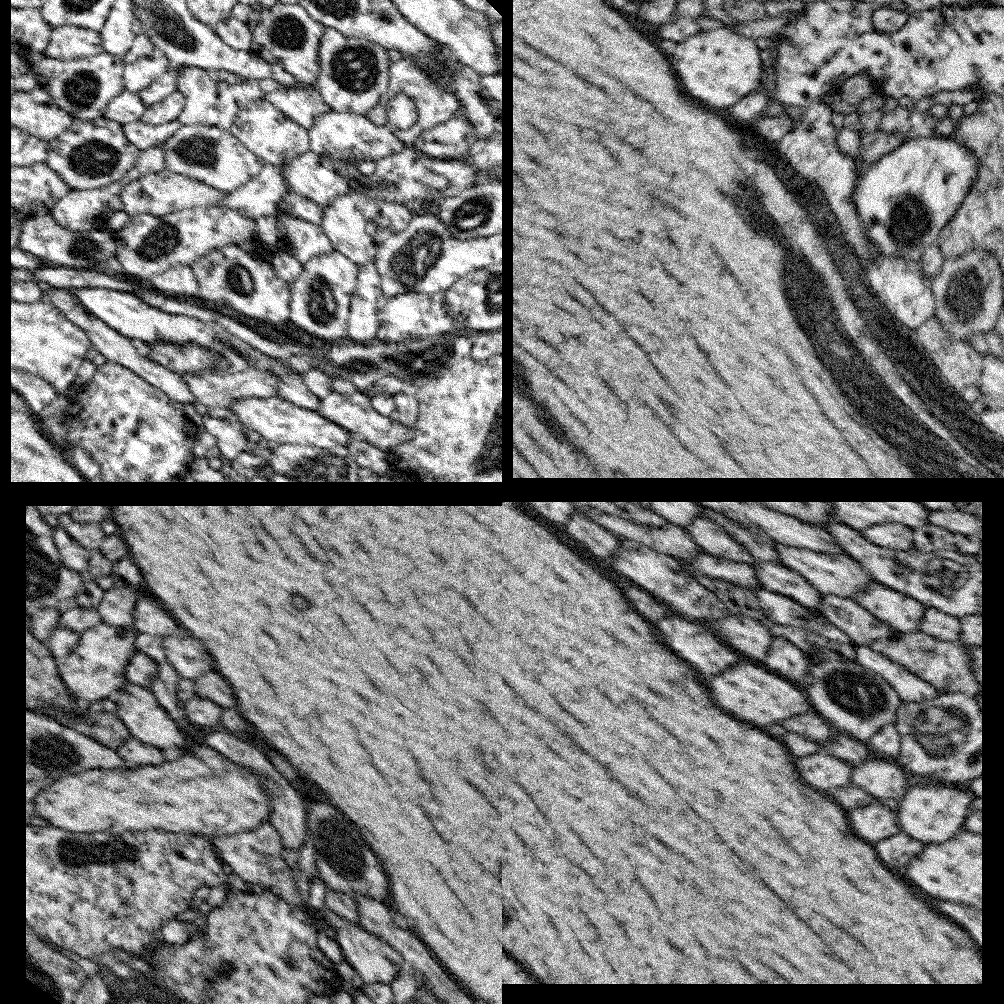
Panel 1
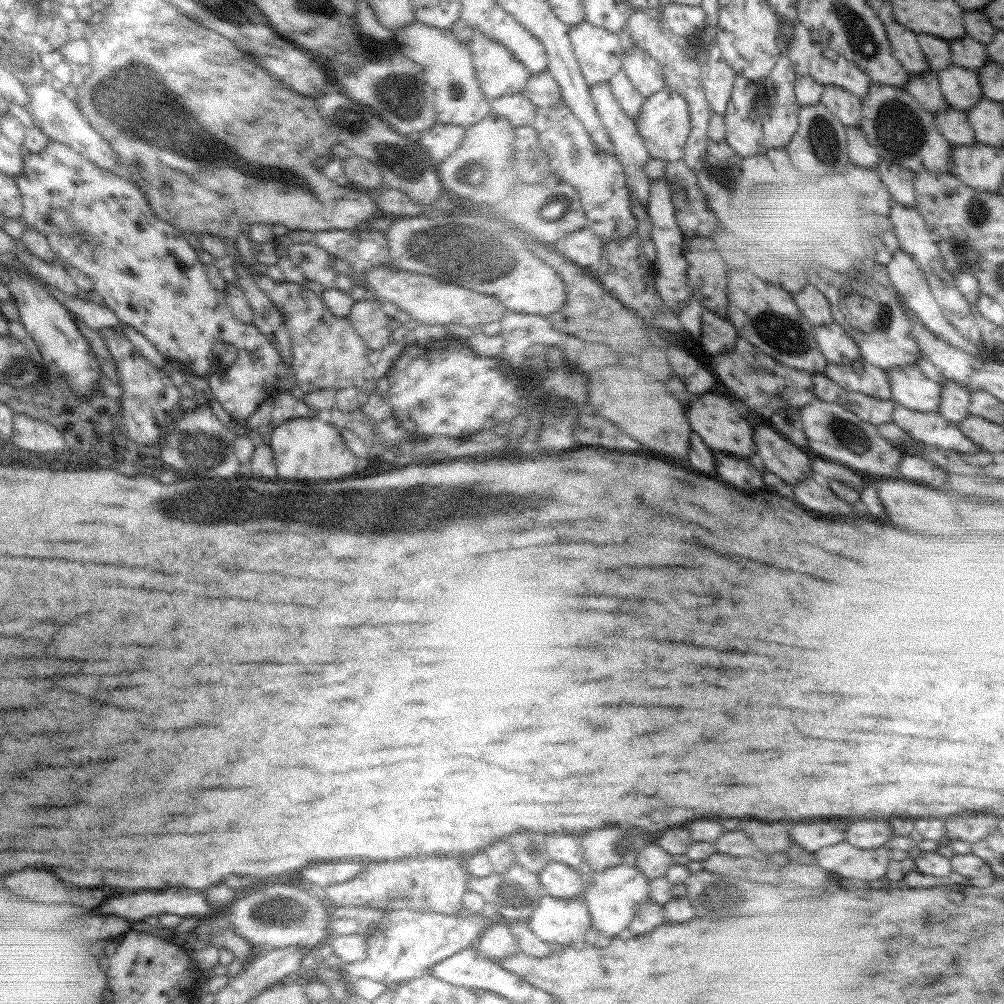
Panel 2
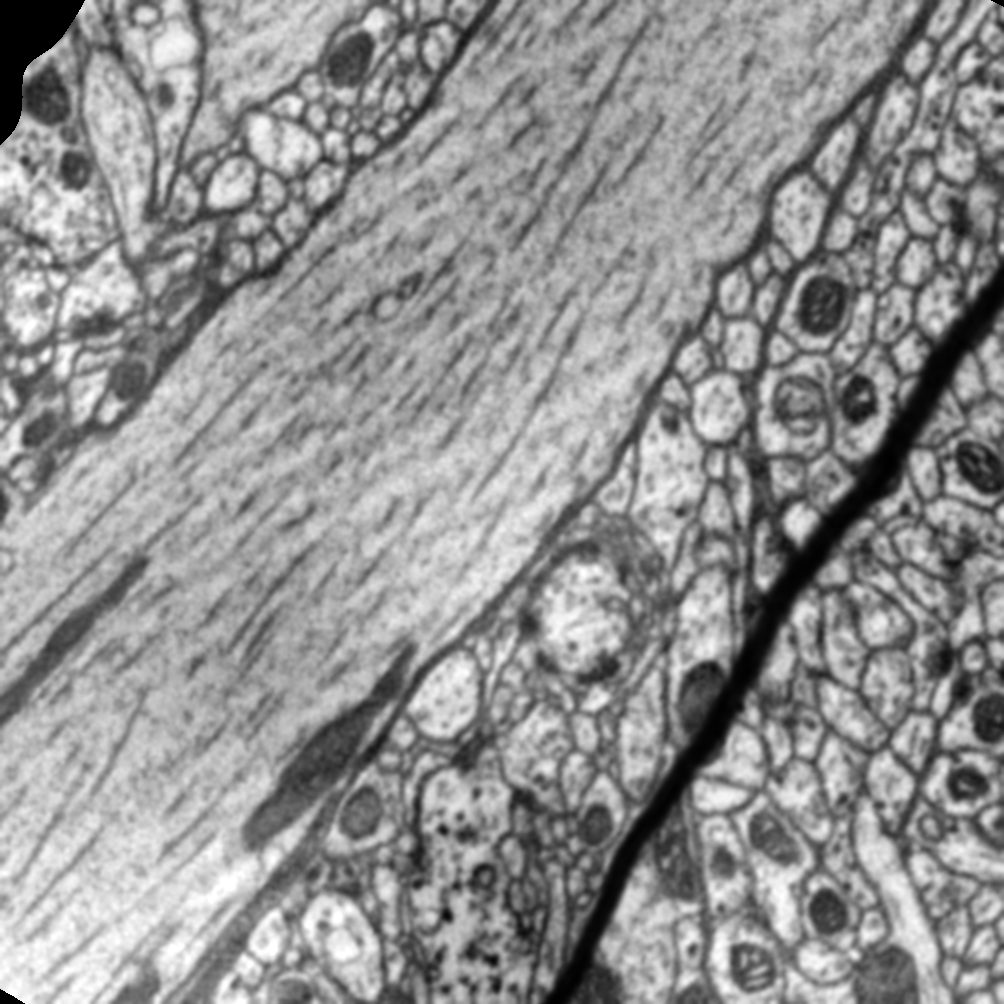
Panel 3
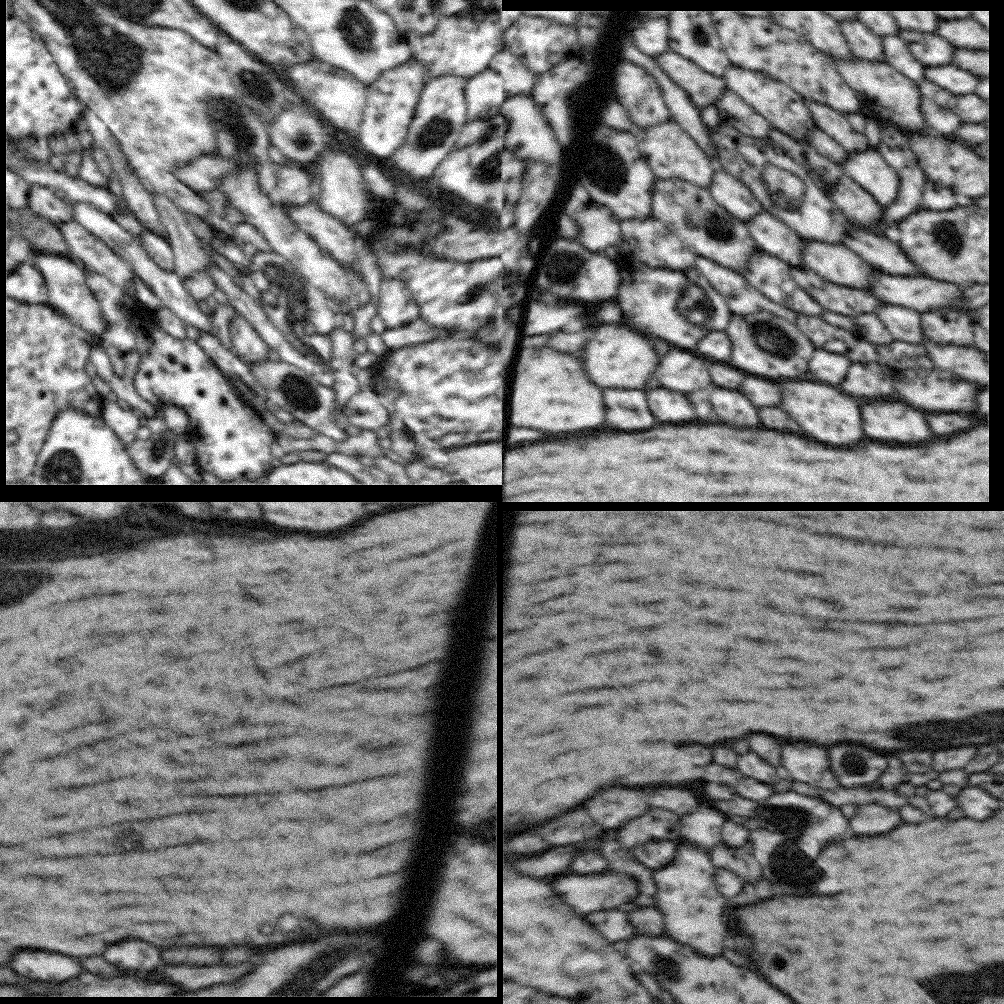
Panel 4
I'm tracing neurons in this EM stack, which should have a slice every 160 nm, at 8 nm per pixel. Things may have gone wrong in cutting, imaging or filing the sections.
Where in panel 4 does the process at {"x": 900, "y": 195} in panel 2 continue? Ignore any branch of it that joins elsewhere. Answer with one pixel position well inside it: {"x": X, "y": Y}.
{"x": 835, "y": 124}

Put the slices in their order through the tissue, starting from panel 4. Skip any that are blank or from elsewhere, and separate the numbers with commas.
4, 1, 3, 2

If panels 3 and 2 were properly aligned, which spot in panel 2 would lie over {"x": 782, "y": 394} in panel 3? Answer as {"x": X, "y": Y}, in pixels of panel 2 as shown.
{"x": 749, "y": 385}

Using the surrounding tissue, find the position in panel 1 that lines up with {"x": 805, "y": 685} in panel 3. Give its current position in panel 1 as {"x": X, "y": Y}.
{"x": 263, "y": 204}

